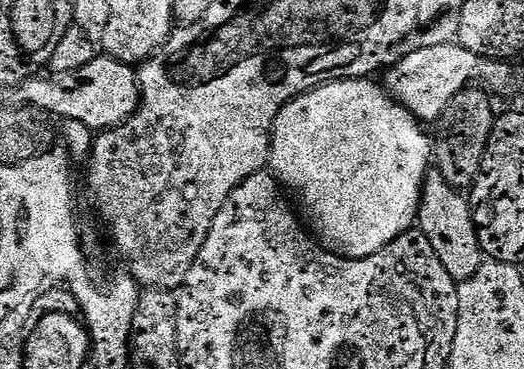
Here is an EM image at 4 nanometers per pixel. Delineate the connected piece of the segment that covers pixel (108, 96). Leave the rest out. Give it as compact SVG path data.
M99 55L77 70L52 74L47 81L45 108L62 120L87 125L95 133L103 133L134 115L141 100L136 70L128 63Z

